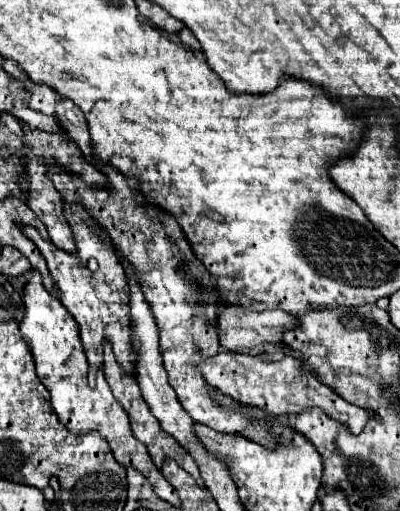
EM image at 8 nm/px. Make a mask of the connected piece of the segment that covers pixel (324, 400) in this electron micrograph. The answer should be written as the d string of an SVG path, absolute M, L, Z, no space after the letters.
M222 351L216 357L208 358L204 358L200 352L195 352L193 358L208 385L242 405L260 407L272 415L300 415L310 407L318 407L328 417L346 425L352 435L358 435L364 429L366 421L372 417L370 411L344 401L334 389L326 387L312 371L306 369L304 361L298 361L296 357L284 357L280 363L266 363L262 357Z

